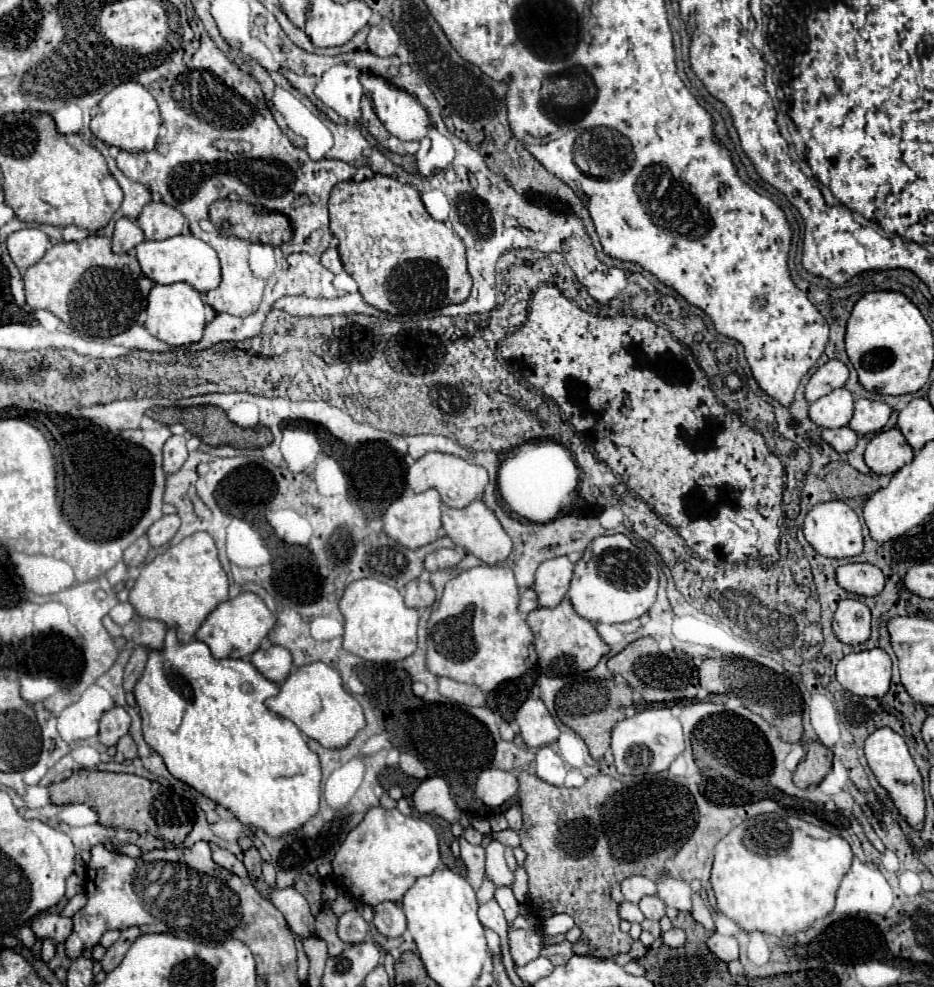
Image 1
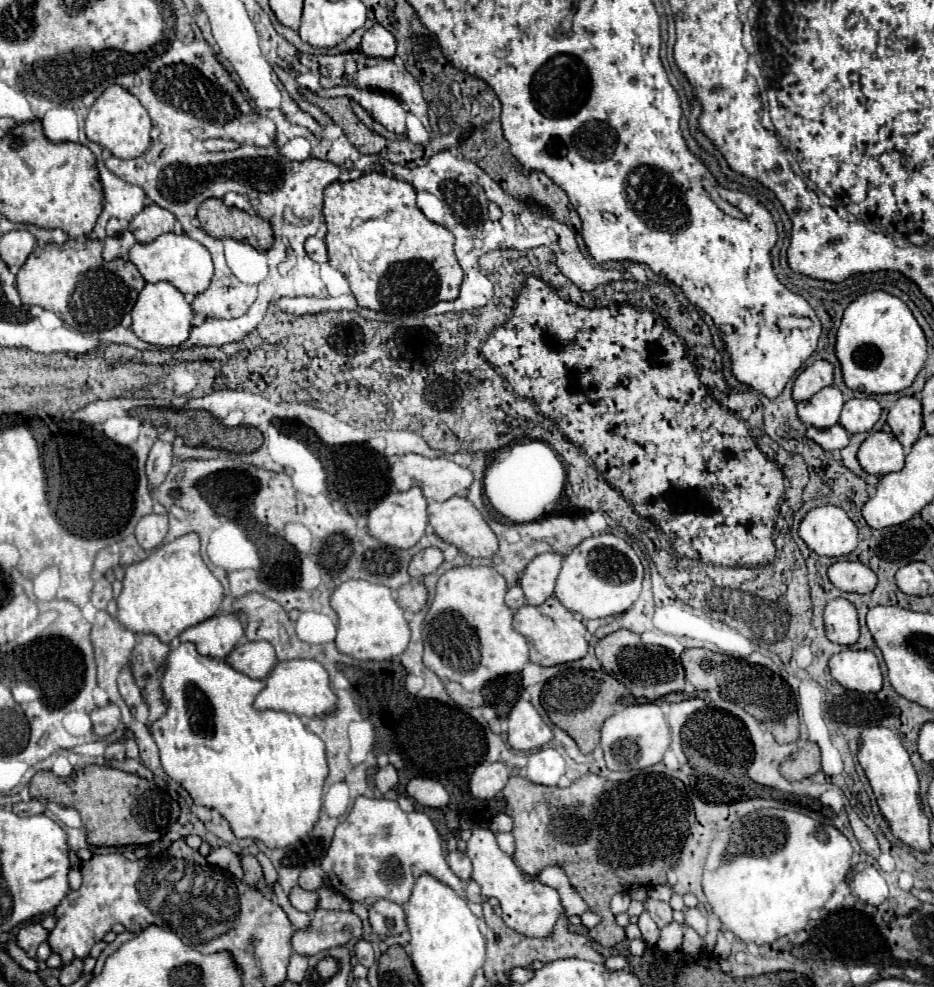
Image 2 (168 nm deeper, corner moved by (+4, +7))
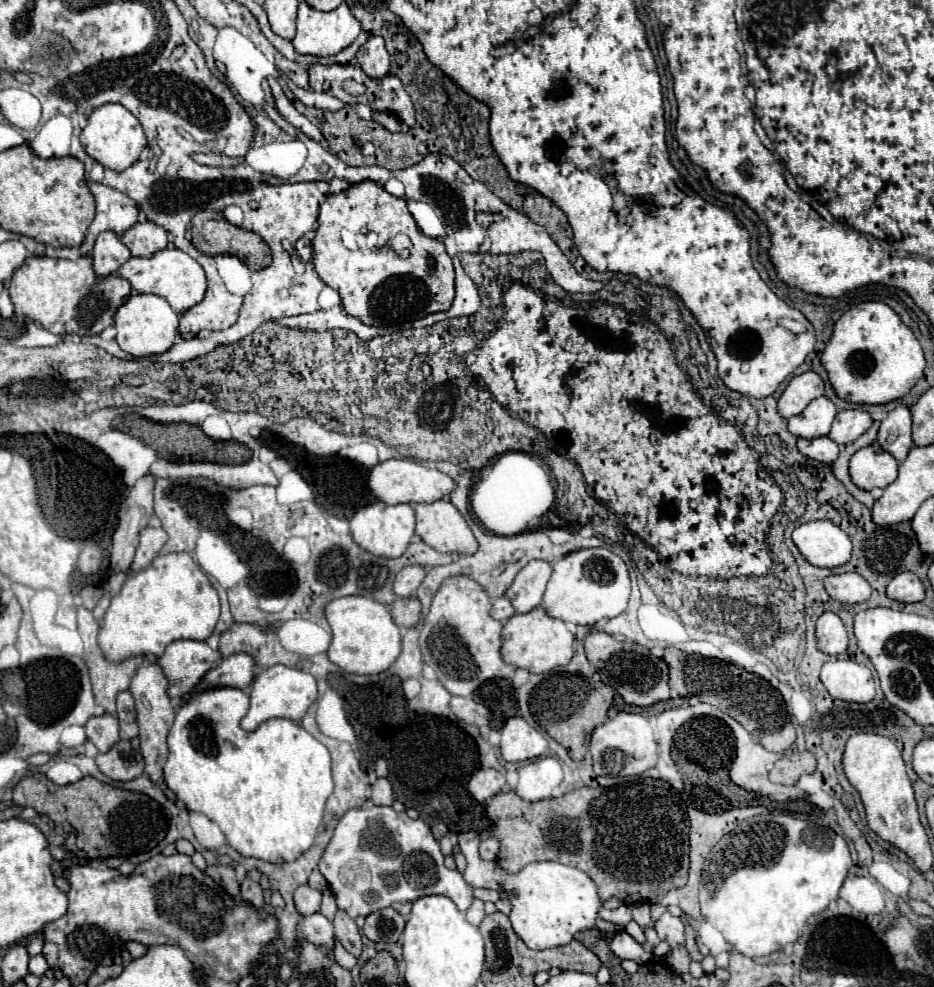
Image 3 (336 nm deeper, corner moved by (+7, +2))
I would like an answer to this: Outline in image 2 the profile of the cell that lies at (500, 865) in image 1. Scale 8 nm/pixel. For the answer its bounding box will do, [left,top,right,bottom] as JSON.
[468,826,564,938]

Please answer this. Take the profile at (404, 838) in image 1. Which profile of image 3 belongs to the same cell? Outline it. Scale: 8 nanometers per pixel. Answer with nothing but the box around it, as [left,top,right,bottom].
[319,805,475,919]

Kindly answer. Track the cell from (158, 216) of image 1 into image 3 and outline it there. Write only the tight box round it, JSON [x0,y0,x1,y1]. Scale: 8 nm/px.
[123,221,167,257]

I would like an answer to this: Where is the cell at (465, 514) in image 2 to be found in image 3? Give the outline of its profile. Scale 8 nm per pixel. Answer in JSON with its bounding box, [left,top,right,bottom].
[413,499,477,555]

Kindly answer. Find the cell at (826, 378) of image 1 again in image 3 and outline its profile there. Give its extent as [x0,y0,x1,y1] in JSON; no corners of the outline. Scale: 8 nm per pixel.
[777,371,823,419]

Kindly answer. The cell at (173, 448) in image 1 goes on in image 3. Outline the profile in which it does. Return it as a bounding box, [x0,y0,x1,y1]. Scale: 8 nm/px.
[111,475,155,571]

